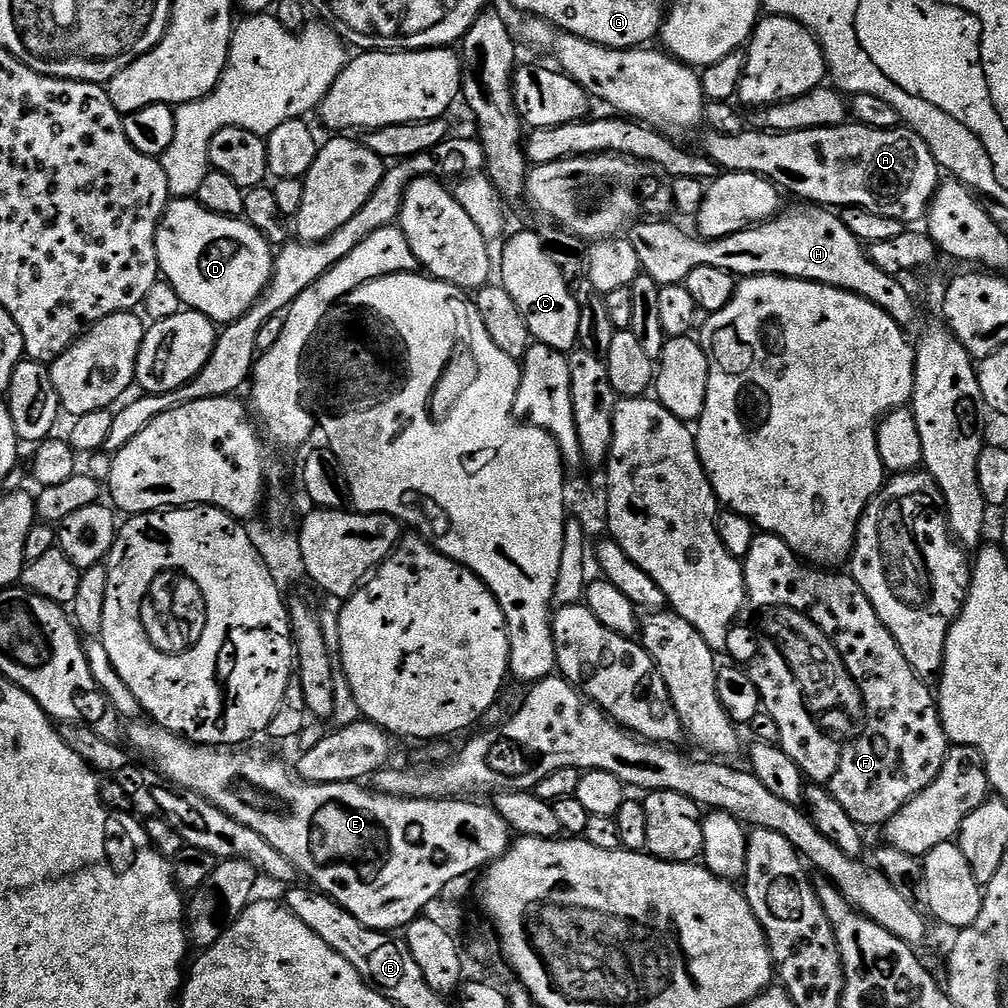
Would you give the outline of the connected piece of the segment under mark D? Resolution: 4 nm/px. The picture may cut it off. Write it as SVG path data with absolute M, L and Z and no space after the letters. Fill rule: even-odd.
M176 198L169 203L156 231L160 275L178 294L181 305L201 312L217 326L232 324L256 305L272 282L274 248L252 224L235 216L219 216L200 205L195 198Z

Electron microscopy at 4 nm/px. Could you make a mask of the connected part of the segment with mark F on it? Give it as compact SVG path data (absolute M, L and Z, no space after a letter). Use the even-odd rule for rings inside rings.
M758 534L754 538L754 542L750 546L750 554L744 556L742 563L744 565L746 608L749 613L752 611L752 628L757 632L756 648L760 651L760 657L752 665L747 665L746 671L758 690L763 711L768 712L770 718L774 718L774 722L778 722L780 731L778 746L783 752L790 754L790 758L794 758L800 771L813 785L825 788L839 802L842 810L846 810L850 814L850 818L855 824L882 826L887 820L894 818L894 814L898 814L898 810L902 810L902 806L906 806L908 800L913 800L915 796L922 794L922 790L926 790L926 786L930 786L930 782L934 782L934 778L938 778L938 770L942 770L944 760L948 757L950 741L940 721L938 700L933 689L931 692L928 689L929 685L914 674L914 670L910 666L910 662L906 662L898 642L894 642L890 630L886 630L886 626L878 618L870 598L866 598L866 594L851 574L835 576L837 574L835 571L809 566L792 551L790 546L786 546L786 542L782 542L782 538L767 534ZM836 659L840 659L844 663L844 672L856 683L860 696L838 696L836 698L820 696L820 687L823 686L824 680L812 669L812 664L818 663L819 660L828 664L831 660Z

